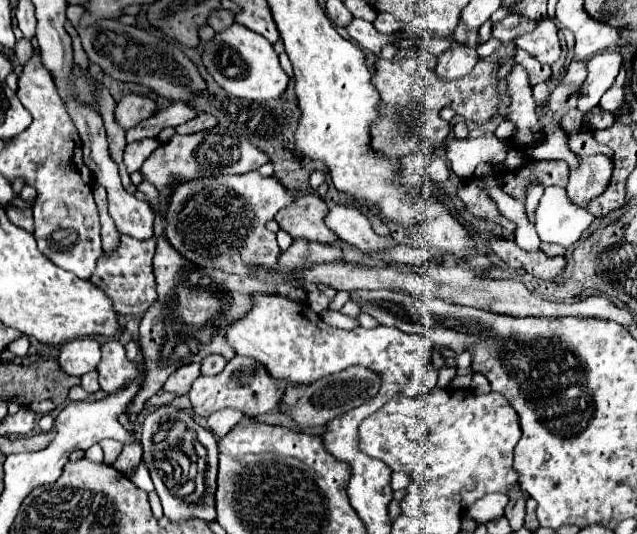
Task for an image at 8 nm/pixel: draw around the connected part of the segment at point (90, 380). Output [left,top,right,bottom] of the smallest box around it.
[81,371,99,393]

